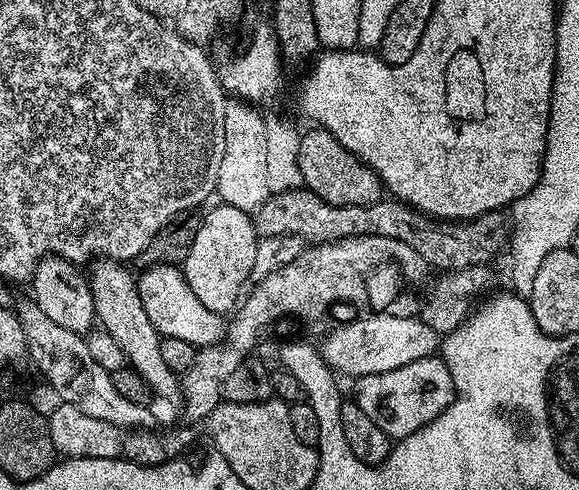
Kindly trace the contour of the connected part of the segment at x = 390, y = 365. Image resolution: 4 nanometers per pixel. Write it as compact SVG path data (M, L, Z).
M381 311L375 317L358 316L356 320L338 324L333 334L321 345L325 361L337 373L346 373L350 379L395 371L415 359L427 359L439 349L439 335L420 316L397 317L392 311Z

